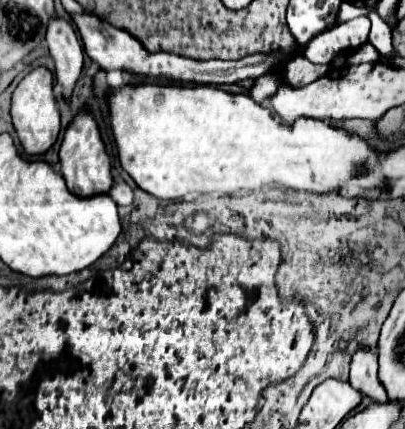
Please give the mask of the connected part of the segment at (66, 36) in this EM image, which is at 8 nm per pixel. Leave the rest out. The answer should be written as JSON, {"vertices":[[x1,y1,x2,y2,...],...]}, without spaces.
{"vertices":[[58,17,48,25,46,43,56,65,56,83,62,87,62,97,68,101,82,71,82,45,72,23]]}

